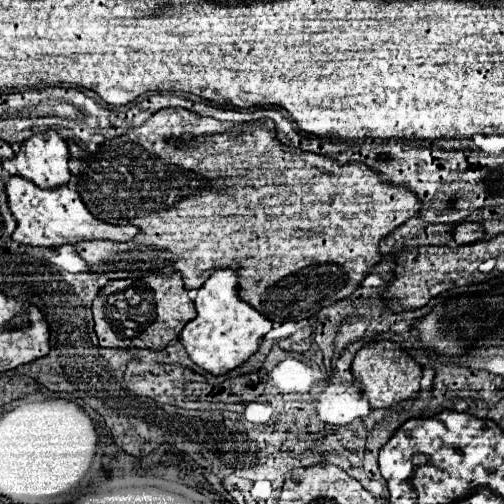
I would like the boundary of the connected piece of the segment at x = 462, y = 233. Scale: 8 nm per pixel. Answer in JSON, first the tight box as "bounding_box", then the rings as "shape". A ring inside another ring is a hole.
{"bounding_box":[455,222,485,244],"shape":[[[461,222],[455,226],[455,242],[457,244],[473,244],[485,238],[485,230],[477,222]]]}

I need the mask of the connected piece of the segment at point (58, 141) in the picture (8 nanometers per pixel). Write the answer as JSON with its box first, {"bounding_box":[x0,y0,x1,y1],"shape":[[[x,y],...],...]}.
{"bounding_box":[1,130,71,188],"shape":[[[47,130],[41,134],[33,134],[31,138],[27,138],[19,152],[13,158],[3,158],[1,164],[5,170],[9,170],[11,174],[17,174],[21,178],[31,180],[33,184],[37,184],[39,188],[57,188],[69,182],[71,172],[67,168],[69,162],[69,150],[67,144],[63,142],[63,138],[55,132],[55,130]]]}

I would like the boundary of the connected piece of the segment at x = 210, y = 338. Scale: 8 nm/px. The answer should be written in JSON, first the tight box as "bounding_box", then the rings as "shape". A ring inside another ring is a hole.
{"bounding_box":[179,270,271,376],"shape":[[[233,270],[213,272],[197,290],[197,318],[185,324],[179,336],[179,342],[185,346],[189,358],[213,376],[221,376],[243,366],[259,350],[263,336],[271,330],[271,322],[243,302],[237,290],[237,274]]]}

